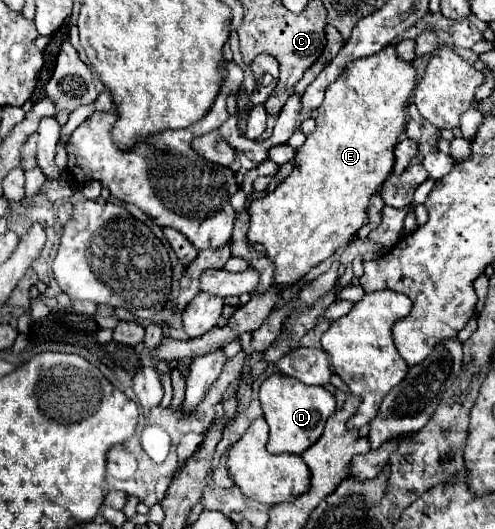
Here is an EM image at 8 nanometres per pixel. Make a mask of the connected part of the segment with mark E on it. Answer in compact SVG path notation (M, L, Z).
M386 46L378 54L350 62L340 78L328 86L324 102L318 108L316 130L306 138L302 148L296 150L292 174L282 184L278 184L272 194L260 196L248 206L248 244L260 244L264 248L264 256L272 260L274 284L278 290L296 286L310 272L310 268L334 256L340 246L348 246L358 230L368 224L368 200L374 192L380 190L382 182L392 172L394 146L406 128L406 108L414 88L416 68L410 62L402 62L394 46Z

